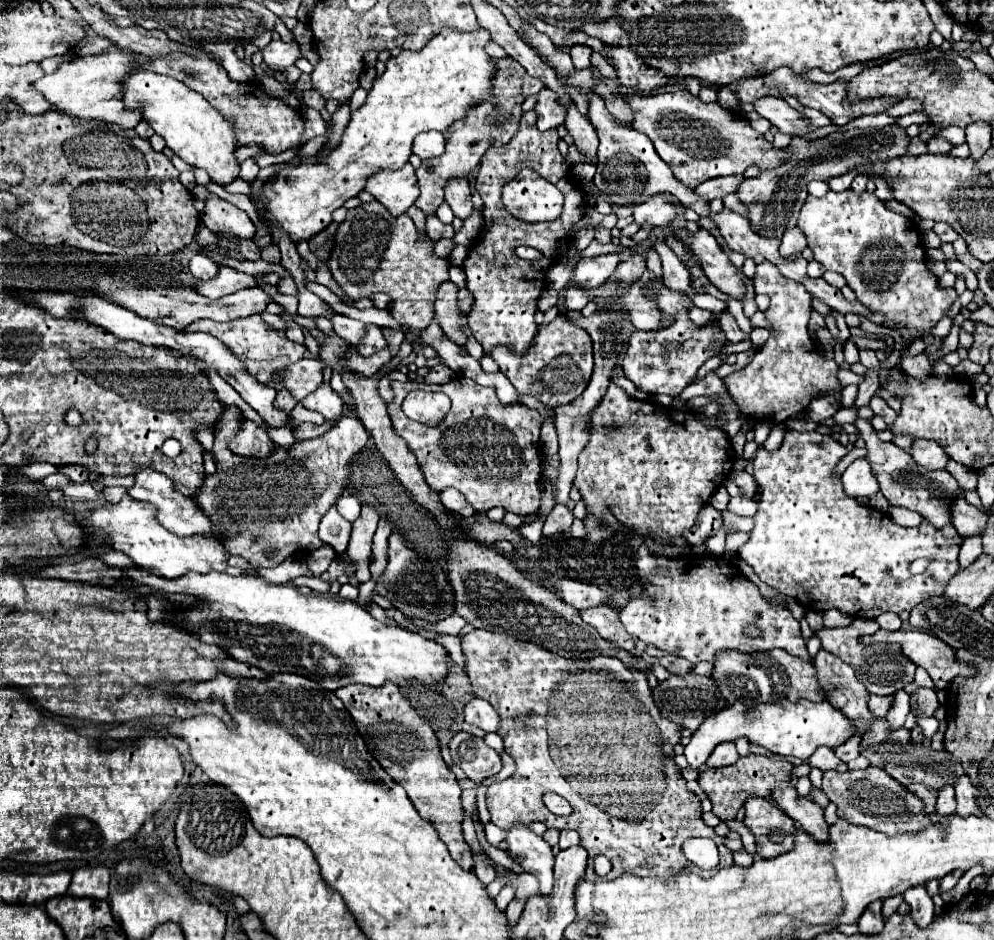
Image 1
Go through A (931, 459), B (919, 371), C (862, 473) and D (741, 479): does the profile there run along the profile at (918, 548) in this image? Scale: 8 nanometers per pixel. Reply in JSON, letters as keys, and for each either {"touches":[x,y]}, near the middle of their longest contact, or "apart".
{"A":"apart","B":"apart","C":{"touches":[843,489]},"D":{"touches":[755,485]}}

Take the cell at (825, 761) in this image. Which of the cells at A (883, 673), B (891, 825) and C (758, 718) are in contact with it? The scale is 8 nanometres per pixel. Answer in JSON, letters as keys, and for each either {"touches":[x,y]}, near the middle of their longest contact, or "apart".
{"A":"apart","B":{"touches":[835,770]},"C":{"touches":[817,748]}}

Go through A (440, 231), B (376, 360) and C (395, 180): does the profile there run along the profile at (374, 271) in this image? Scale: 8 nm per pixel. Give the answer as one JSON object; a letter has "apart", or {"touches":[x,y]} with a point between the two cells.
{"A":{"touches":[429,238]},"B":"apart","C":{"touches":[388,209]}}

